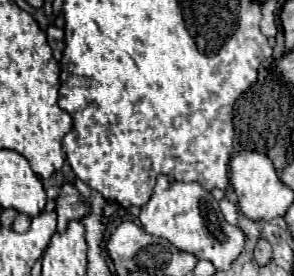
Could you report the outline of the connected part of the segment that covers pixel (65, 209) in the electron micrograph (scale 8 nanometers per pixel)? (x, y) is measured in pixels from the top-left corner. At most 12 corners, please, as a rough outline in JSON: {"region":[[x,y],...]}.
{"region":[[69,182],[57,196],[57,230],[69,220],[81,220],[87,206]]}

